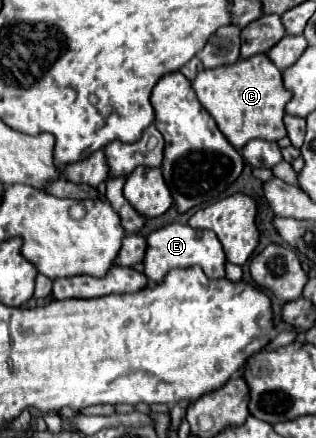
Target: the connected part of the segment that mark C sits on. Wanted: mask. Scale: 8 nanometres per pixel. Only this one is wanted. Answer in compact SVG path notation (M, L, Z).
M266 54L238 60L230 66L202 70L194 78L192 88L200 104L216 120L220 132L236 150L242 150L254 138L278 142L286 136L282 118L284 106L292 98L292 94L282 86L282 74L274 68Z

